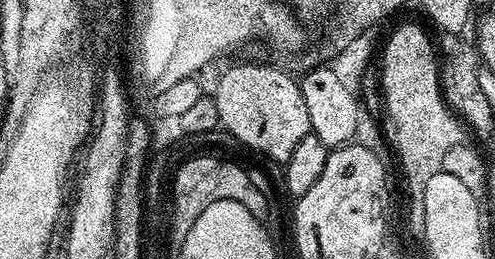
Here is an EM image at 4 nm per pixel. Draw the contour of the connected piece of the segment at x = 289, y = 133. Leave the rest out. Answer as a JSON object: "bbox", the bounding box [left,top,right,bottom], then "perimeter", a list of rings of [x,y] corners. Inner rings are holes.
{"bbox":[213,63,311,165],"perimeter":[[[255,63],[231,67],[220,77],[213,94],[222,130],[229,132],[244,148],[252,147],[279,165],[286,164],[293,149],[311,134],[302,86],[275,67],[258,67]]]}

